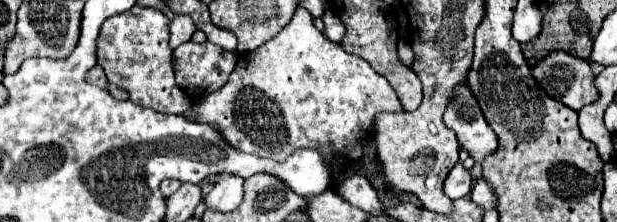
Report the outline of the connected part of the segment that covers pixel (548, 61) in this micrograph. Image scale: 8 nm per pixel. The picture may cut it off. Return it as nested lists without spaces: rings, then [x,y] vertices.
[[[551,52],[545,58],[541,58],[533,68],[531,68],[533,78],[537,80],[537,84],[555,100],[563,102],[565,106],[569,106],[571,110],[581,110],[587,104],[593,104],[599,100],[599,90],[593,84],[593,72],[589,66],[589,60],[583,60],[575,54],[567,54],[567,52]]]

